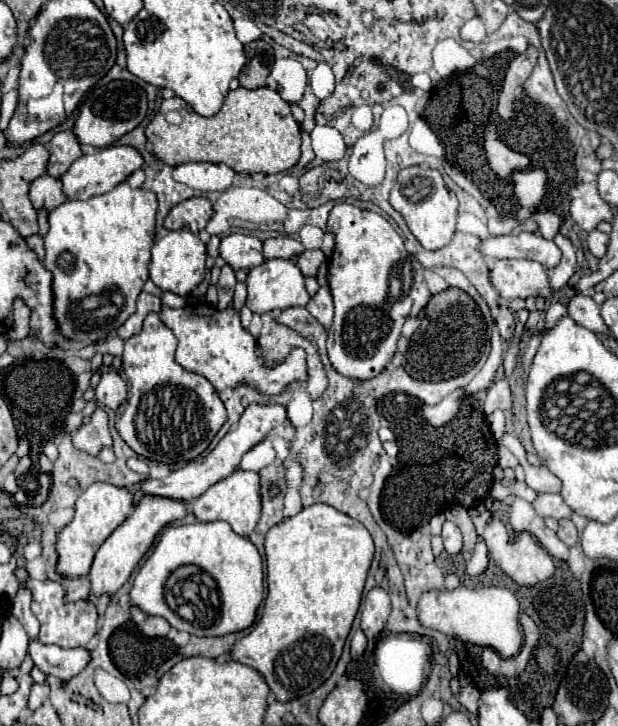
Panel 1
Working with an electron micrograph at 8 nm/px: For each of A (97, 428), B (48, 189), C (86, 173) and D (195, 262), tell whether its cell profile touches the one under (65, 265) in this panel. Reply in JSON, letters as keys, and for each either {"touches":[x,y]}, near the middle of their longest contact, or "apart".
{"A":"apart","B":{"touches":[59,205]},"C":{"touches":[98,194]},"D":{"touches":[150,258]}}

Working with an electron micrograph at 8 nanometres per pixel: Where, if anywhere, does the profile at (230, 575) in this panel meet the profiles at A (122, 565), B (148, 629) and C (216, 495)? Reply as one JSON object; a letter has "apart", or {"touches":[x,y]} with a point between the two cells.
{"A":{"touches":[166,526]},"B":{"touches":[153,614]},"C":{"touches":[229,526]}}

